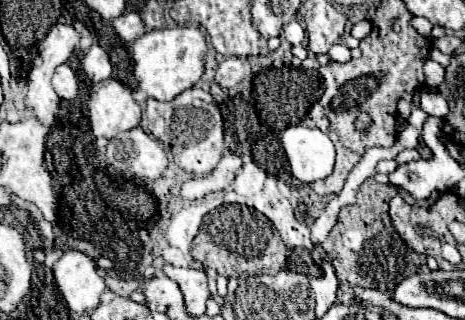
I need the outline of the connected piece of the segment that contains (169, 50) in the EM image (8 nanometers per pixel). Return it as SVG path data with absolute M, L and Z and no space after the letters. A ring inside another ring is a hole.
M194 26L160 28L156 32L146 32L132 46L134 76L138 86L154 100L174 100L184 90L192 88L204 74L206 40L204 34Z

